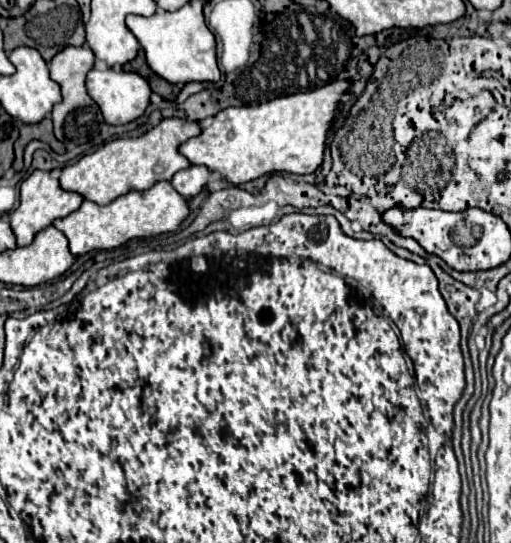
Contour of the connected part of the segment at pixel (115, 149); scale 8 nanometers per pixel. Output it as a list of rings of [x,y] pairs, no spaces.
[[[163,119],[157,127],[147,131],[141,137],[115,139],[99,147],[97,151],[81,157],[77,163],[65,165],[61,171],[61,187],[65,191],[81,193],[85,199],[97,205],[109,205],[121,195],[129,191],[145,191],[159,181],[169,181],[177,171],[191,167],[187,157],[179,153],[179,145],[197,137],[201,133],[201,125],[197,121],[187,119]]]

